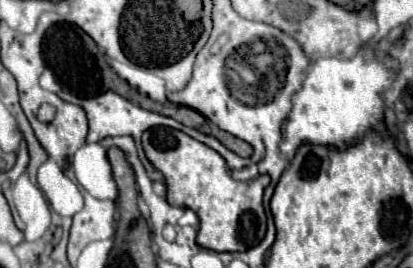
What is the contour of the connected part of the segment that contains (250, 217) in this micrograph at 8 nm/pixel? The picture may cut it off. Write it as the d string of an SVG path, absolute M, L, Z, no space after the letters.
M151 127L143 133L141 141L145 157L165 177L167 201L197 213L201 223L197 233L199 247L211 251L247 251L265 237L267 221L261 197L271 181L267 175L259 175L251 183L237 181L217 151L169 127Z

